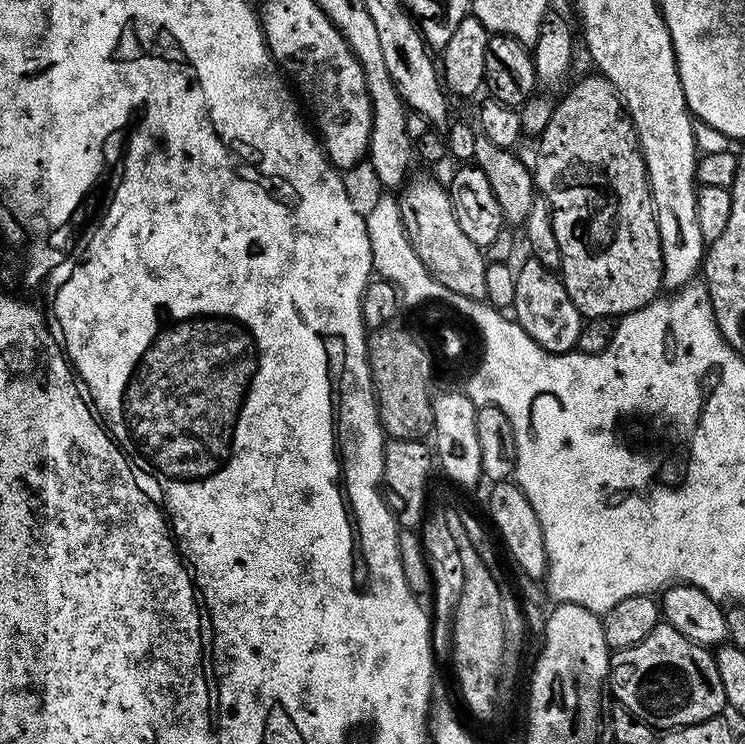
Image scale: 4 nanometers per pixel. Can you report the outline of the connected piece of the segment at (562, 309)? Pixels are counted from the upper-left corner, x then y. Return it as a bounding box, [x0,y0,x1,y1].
[514,259,585,356]

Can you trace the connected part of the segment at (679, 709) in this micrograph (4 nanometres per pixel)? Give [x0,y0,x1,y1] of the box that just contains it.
[610,622,728,728]

